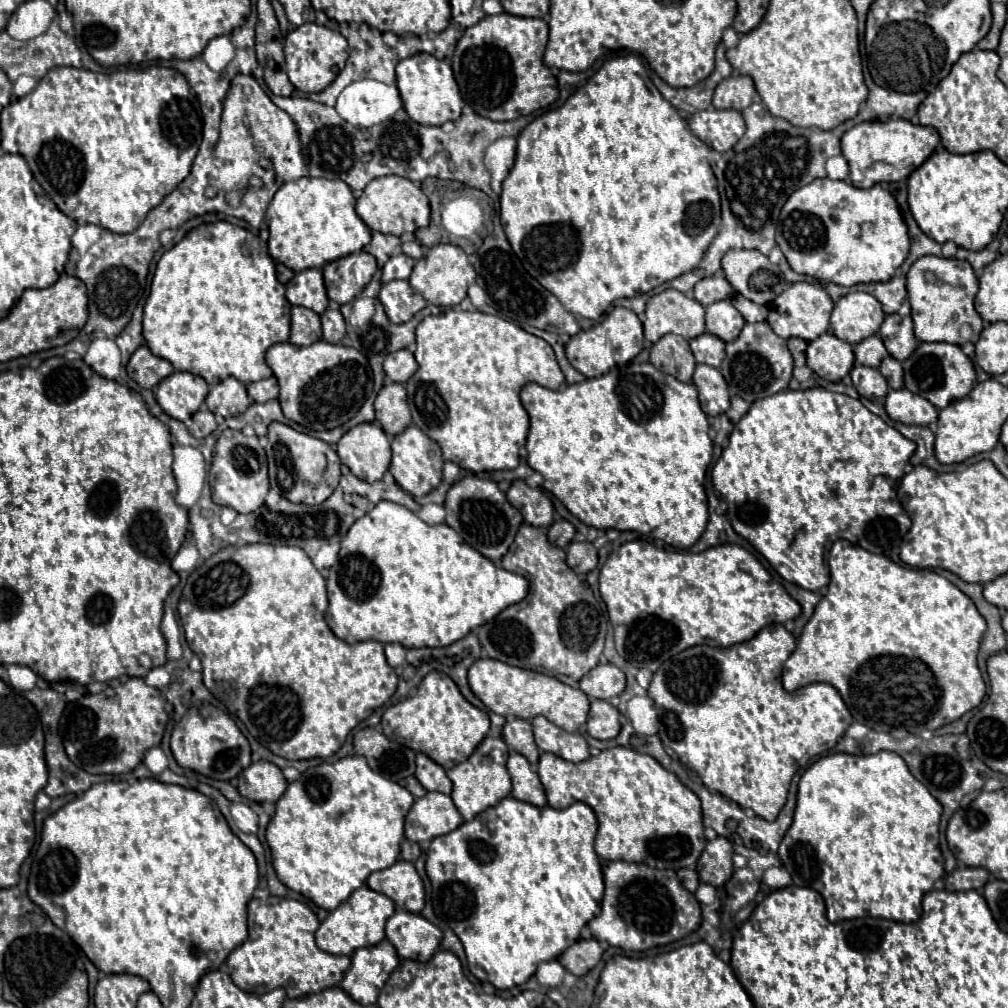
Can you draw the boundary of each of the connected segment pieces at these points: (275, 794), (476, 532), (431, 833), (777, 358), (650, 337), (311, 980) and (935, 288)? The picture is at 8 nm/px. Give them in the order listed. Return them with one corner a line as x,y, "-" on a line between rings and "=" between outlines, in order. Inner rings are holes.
271,761
251,763
249,767
245,767
245,771
241,771
241,775
237,775
237,781
239,793
257,803
275,803
287,787
287,779
283,777
281,769
=
467,475
451,485
445,499
445,511
447,511
445,523
451,529
455,529
473,549
477,549
491,561
499,561
507,553
523,521
519,509
509,505
505,493
497,487
495,481
479,479
475,475
=
427,793
415,799
405,817
405,837
413,843
431,841
437,835
445,835
463,823
451,797
445,793
=
745,323
741,335
727,343
727,355
719,369
729,383
729,393
739,395
747,403
753,403
787,387
793,371
793,357
787,349
787,341
775,335
769,323
=
665,289
647,301
643,329
645,339
651,343
667,333
693,339
705,333
705,309
699,301
681,291
=
273,895
267,899
251,899
247,905
247,915
249,915
249,937
237,951
229,955
229,961
225,961
229,963
231,979
237,987
271,985
271,987
283,987
287,991
287,997
301,997
341,983
345,971
349,969
351,959
345,955
333,955
321,951
315,945
315,931
319,927
319,919
305,903
285,897
273,897
=
935,255
917,259
907,273
907,295
911,303
911,319
915,325
917,339
923,343
933,343
933,341
945,341
957,345
963,345
967,341
977,343
979,333
983,329
983,319
973,307
973,299
977,291
979,291
979,283
967,261
945,259
-
963,325
971,325
973,329
973,335
969,339
961,337

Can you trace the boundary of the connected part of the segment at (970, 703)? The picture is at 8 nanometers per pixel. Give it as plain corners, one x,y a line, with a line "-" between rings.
839,539
833,543
827,563
829,563
829,571
831,571
827,595
817,603
811,619
807,621
807,625
801,631
801,637
797,641
795,651
787,657
785,667
783,667
783,687
787,691
795,691
799,687
805,687
805,685
817,683
817,681
829,683
839,691
839,695
843,697
845,705
849,707
849,711
857,723
867,725
873,731
891,731
891,729
903,727
913,735
921,733
923,729
935,731
935,729
939,729
951,721
957,721
961,715
975,709
983,701
985,681
983,681
979,667
977,667
977,651
979,651
979,641
985,633
985,619
981,617
981,613
977,611
977,607
973,605
973,601
965,593
961,593
945,577
941,577
929,569
913,569
913,567
898,565
883,555
875,555
875,553
869,553
861,547
855,547
845,539

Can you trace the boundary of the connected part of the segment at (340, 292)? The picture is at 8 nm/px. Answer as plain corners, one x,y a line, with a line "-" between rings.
361,251
331,261
323,267
323,279
327,297
339,305
349,303
355,299
363,287
371,281
373,273
377,271
377,261
373,255

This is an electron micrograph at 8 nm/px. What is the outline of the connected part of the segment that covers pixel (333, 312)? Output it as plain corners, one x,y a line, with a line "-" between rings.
329,307
323,315
321,315
321,325
323,325
323,339
327,343
339,343
341,337
345,335
345,321
339,309

